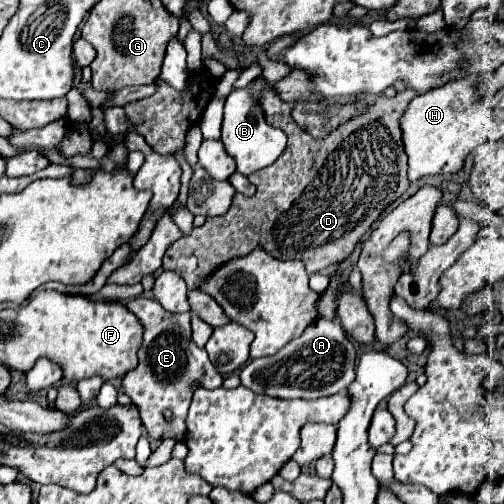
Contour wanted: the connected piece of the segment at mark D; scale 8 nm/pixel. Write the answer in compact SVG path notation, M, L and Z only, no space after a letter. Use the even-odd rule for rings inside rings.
M266 87L264 91L260 91L260 93L258 93L258 101L260 101L260 105L262 105L262 109L264 109L266 123L272 125L272 127L282 129L282 131L286 133L286 137L288 137L286 151L284 151L272 165L268 165L268 167L264 167L264 169L248 175L250 183L256 185L256 193L254 193L252 197L242 197L240 193L236 193L236 195L234 195L234 201L232 201L232 205L230 205L230 209L228 209L228 213L224 213L224 215L220 215L220 217L208 217L202 227L196 227L196 229L190 231L190 235L174 241L174 243L166 249L166 253L164 253L164 265L162 265L162 267L168 269L168 271L178 273L178 275L186 281L188 289L198 289L220 265L224 265L224 263L228 263L228 261L232 261L232 259L244 257L244 255L252 253L256 247L264 249L266 253L270 253L270 255L276 257L276 259L300 259L300 261L304 261L306 271L308 271L310 275L312 275L312 273L318 273L318 271L322 271L322 269L326 269L326 267L330 267L330 265L342 263L342 261L354 251L354 247L358 245L358 241L362 239L362 235L364 235L364 233L372 227L372 223L382 215L382 211L384 211L392 201L396 201L396 199L408 189L408 185L410 185L410 181L408 181L408 165L406 165L406 159L408 159L408 157L406 157L406 153L404 153L404 143L402 143L402 137L400 137L398 117L404 113L404 109L408 107L408 103L410 103L414 97L416 97L416 93L412 93L412 91L400 91L396 97L386 97L386 95L362 95L364 105L366 105L366 111L364 111L360 117L356 115L356 117L352 117L350 121L338 125L338 127L336 127L334 131L330 131L326 137L314 139L310 133L306 133L306 131L292 119L292 115L290 115L290 113L292 113L292 103L284 103L284 101L276 95L276 91L272 91L270 87ZM188 259L196 259L196 263L190 265Z

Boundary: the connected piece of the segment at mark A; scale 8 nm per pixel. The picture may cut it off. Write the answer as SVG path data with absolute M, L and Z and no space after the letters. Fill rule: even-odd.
M318 319L278 353L252 359L240 371L242 385L276 399L320 399L346 391L356 367L356 349L336 319Z

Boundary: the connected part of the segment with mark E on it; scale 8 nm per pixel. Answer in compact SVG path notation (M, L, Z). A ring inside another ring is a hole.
M134 297L126 307L142 323L144 339L138 349L138 367L122 377L122 389L138 407L150 439L182 441L186 435L186 413L194 389L218 389L224 379L210 363L206 349L200 349L192 341L190 313L168 313L156 299L148 297ZM166 411L172 411L172 419L164 419Z

